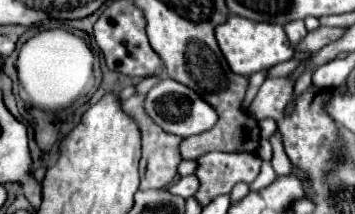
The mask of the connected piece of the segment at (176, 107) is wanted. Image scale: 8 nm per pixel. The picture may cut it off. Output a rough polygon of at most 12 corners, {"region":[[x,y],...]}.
{"region":[[164,77],[144,107],[182,139],[212,129],[216,111],[196,91]]}

